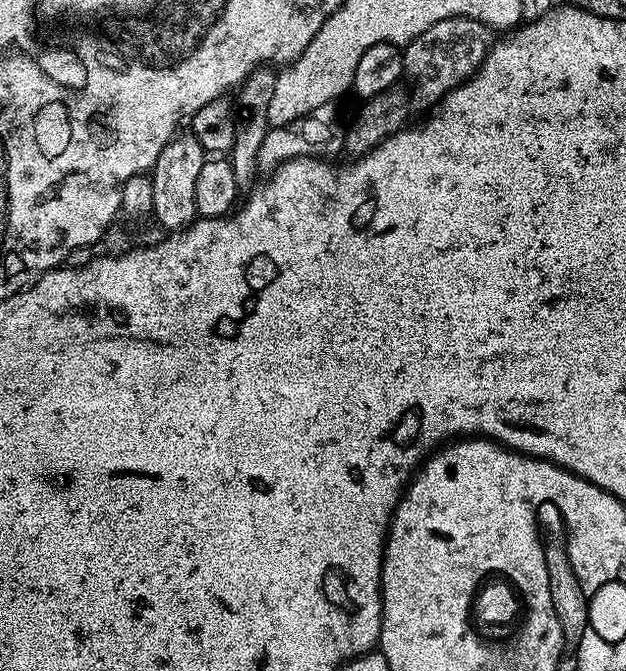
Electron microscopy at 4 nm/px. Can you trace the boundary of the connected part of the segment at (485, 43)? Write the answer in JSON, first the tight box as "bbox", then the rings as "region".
{"bbox":[403,16,494,106],"region":[[[465,16],[446,18],[430,30],[418,34],[409,44],[403,45],[404,76],[412,79],[413,101],[427,106],[435,106],[440,99],[459,84],[464,84],[471,76],[475,76],[482,62],[488,57],[488,51],[494,43],[493,29],[487,28],[482,22],[471,20]]]}

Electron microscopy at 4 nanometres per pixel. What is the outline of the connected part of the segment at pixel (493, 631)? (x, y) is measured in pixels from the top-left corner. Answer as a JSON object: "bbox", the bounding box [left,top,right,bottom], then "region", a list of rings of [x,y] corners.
{"bbox":[464,572,530,654],"region":[[[483,572],[474,581],[470,597],[470,610],[464,615],[466,634],[480,639],[482,650],[496,651],[503,654],[514,652],[522,634],[526,634],[530,619],[530,601],[527,594],[522,594],[520,580],[513,579],[509,572]]]}

